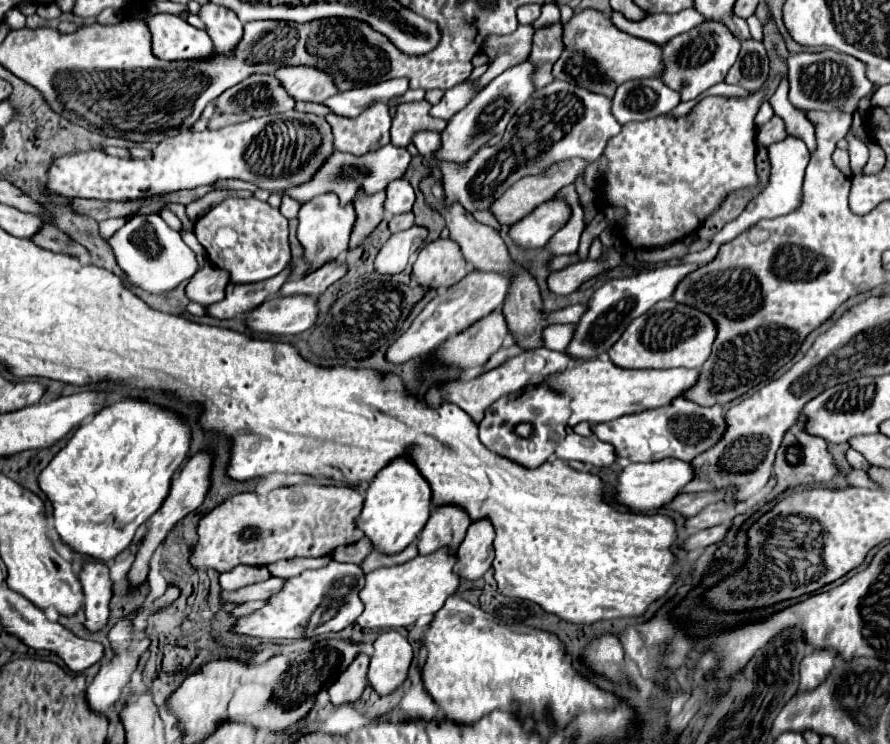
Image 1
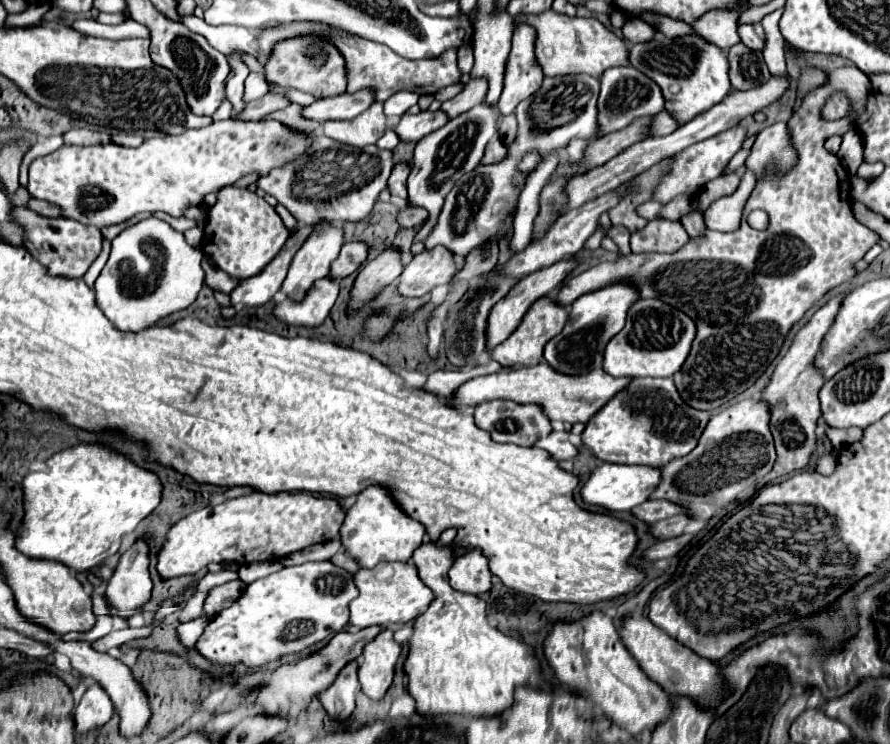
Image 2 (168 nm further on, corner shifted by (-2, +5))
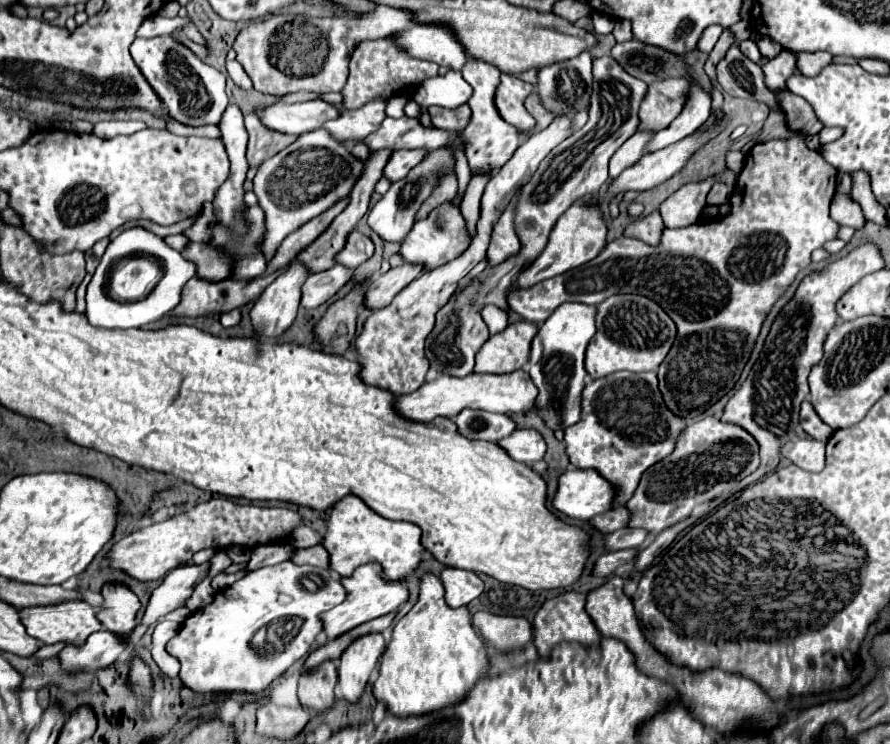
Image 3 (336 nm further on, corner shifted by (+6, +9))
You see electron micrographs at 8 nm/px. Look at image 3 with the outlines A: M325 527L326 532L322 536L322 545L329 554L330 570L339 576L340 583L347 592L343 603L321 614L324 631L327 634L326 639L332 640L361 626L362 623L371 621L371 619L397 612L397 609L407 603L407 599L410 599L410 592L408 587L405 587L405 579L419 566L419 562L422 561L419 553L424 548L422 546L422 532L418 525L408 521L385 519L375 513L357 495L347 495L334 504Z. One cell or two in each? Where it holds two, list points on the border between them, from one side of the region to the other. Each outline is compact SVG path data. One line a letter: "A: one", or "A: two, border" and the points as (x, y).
A: two, border (339, 577), (347, 576), (360, 564), (375, 561), (381, 567), (384, 577), (404, 580)

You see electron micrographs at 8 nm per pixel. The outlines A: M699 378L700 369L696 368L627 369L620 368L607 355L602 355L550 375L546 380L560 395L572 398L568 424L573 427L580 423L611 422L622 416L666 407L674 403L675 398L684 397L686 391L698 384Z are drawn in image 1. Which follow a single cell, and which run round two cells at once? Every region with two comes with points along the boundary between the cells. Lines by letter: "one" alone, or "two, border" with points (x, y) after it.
A: one

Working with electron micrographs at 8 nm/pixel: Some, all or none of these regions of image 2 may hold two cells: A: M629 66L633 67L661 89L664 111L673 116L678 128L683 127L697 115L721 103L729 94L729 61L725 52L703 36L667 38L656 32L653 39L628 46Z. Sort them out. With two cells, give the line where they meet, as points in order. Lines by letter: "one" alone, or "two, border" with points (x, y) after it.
A: one

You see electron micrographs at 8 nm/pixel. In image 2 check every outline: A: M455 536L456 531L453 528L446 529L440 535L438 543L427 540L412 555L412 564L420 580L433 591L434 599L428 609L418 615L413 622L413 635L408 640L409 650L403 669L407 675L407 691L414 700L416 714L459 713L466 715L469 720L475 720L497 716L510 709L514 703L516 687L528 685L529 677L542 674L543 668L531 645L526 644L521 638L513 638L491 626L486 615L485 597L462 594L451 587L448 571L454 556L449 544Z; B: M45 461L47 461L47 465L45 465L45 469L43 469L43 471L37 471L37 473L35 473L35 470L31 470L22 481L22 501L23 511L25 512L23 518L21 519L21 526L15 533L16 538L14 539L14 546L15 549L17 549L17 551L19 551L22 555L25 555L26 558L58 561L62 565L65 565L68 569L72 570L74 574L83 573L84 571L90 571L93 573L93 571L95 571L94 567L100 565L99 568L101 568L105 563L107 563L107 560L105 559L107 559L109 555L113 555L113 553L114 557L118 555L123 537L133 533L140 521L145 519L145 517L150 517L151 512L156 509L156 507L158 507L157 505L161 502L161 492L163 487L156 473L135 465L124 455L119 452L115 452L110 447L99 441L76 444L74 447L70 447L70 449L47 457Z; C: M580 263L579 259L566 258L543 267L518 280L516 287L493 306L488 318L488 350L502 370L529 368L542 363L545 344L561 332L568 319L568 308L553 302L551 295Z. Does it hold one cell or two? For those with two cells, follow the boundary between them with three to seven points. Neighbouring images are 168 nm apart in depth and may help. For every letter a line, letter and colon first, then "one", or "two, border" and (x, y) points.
A: one
B: one
C: two, border (550, 296), (547, 295), (539, 298), (522, 317), (512, 333), (491, 350)

